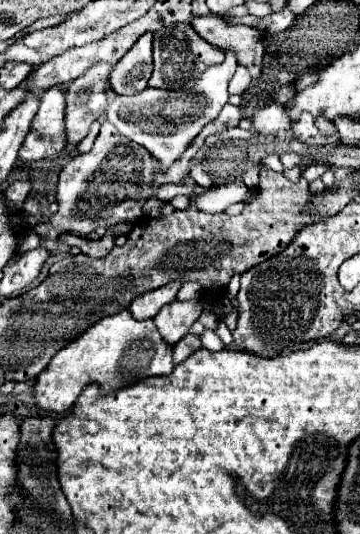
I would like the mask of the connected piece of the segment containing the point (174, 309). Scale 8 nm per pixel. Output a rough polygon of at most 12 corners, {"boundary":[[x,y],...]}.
{"boundary":[[198,300],[166,304],[156,326],[168,344],[186,336],[202,314]]}

